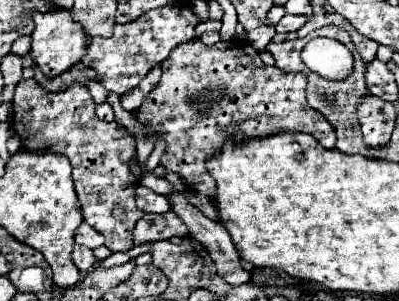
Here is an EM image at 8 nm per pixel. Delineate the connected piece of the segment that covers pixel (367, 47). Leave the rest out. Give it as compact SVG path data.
M349 23L349 35L351 35L357 51L361 53L363 61L365 61L365 63L371 63L371 61L375 59L375 55L377 55L377 47L379 47L379 45L377 45L375 41L371 41L371 39L365 39L361 33L357 33L351 23Z

